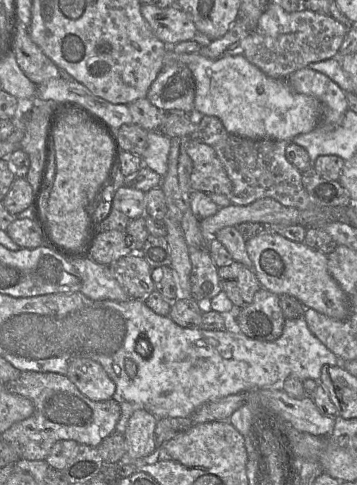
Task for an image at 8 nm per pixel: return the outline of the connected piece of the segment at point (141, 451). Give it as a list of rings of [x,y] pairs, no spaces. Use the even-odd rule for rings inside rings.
[[[136,409],[133,412],[123,433],[128,458],[138,459],[148,456],[157,448],[154,437],[157,420],[146,409]]]

